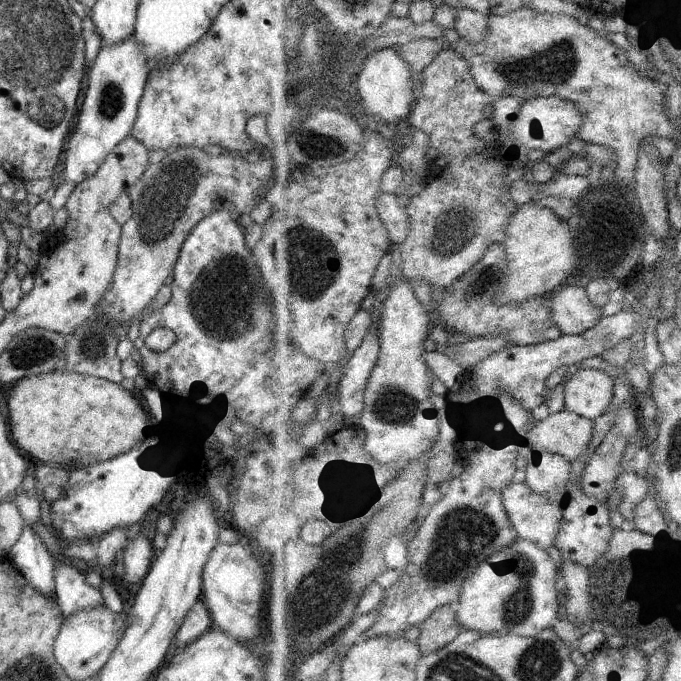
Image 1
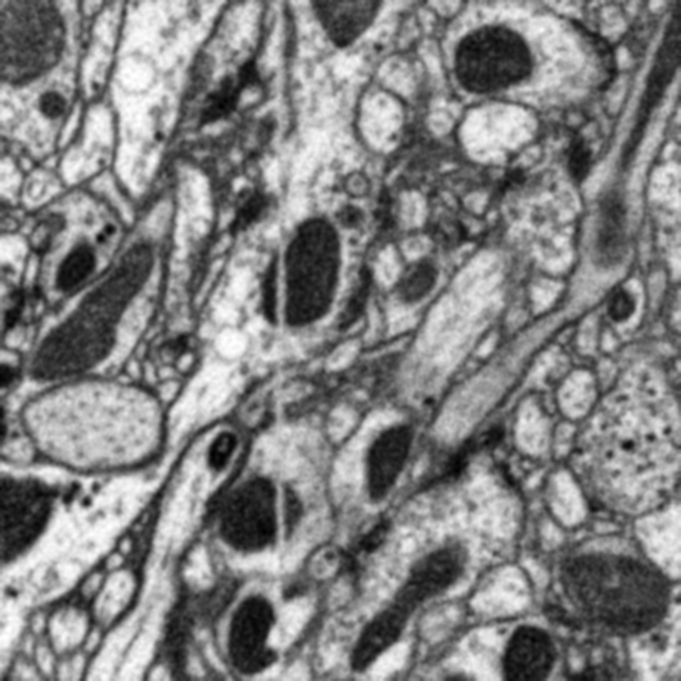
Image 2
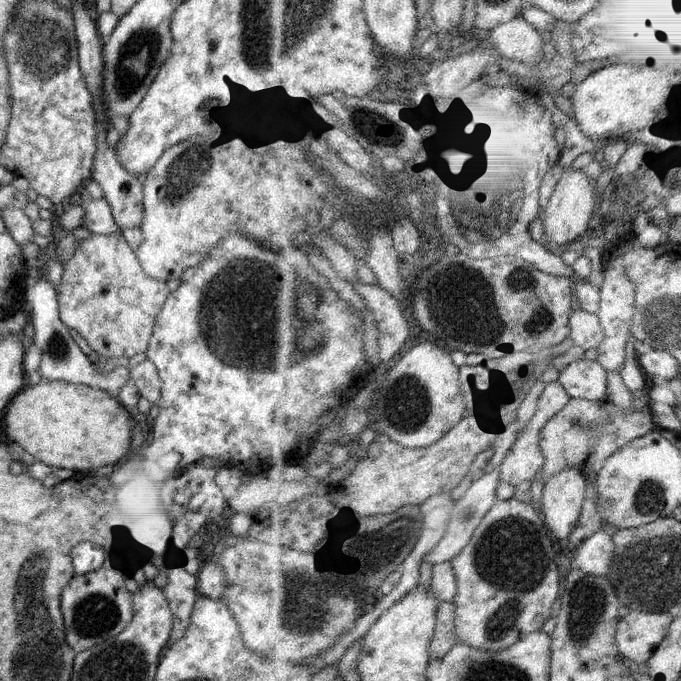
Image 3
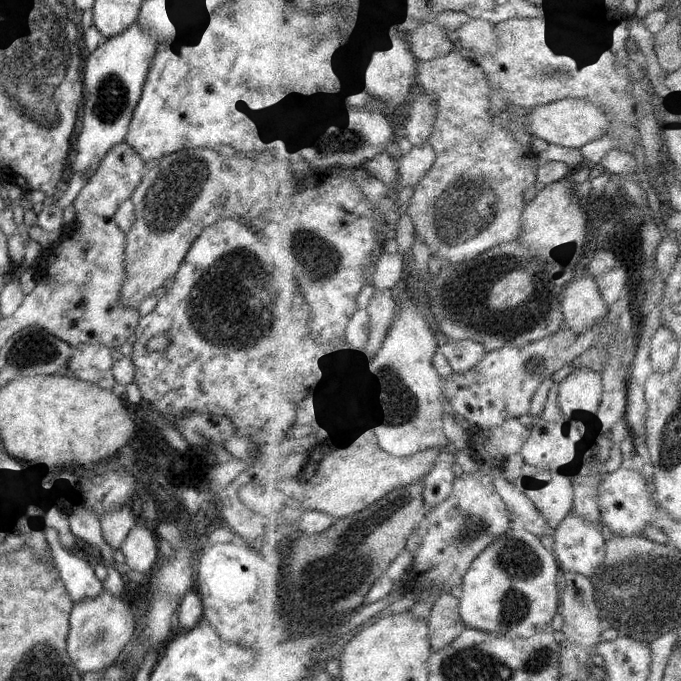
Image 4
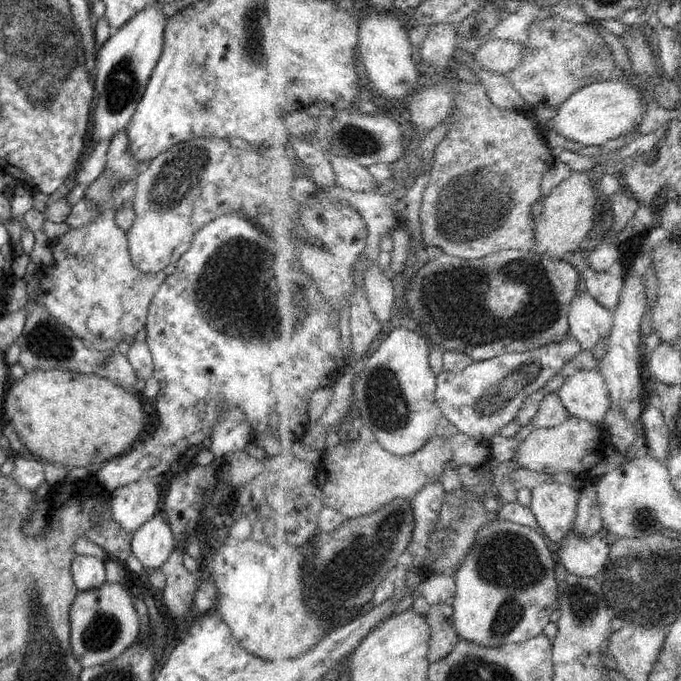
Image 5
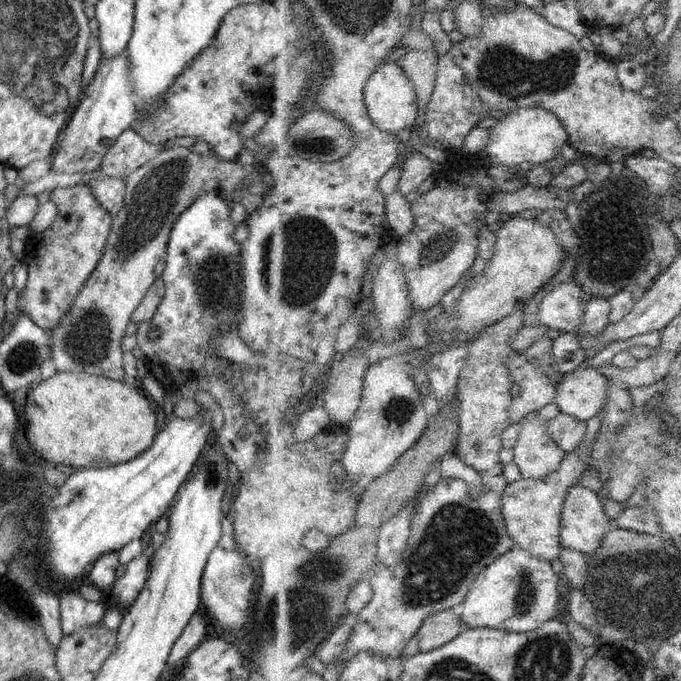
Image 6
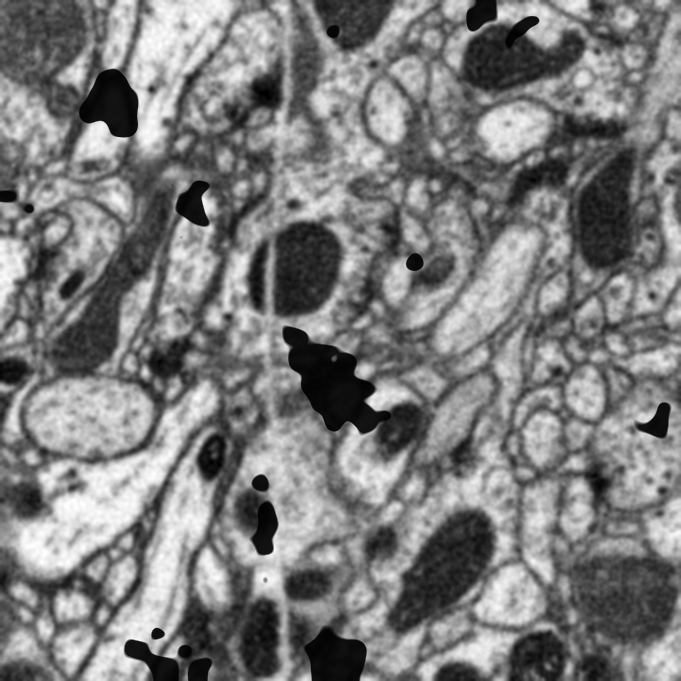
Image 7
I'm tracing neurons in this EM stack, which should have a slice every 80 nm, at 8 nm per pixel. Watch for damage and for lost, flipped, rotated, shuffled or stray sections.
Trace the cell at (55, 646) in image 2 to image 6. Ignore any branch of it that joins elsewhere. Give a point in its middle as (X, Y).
(74, 612)

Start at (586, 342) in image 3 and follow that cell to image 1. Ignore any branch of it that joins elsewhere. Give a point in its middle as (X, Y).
(573, 314)

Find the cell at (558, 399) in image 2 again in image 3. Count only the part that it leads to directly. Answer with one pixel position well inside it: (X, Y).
(585, 379)

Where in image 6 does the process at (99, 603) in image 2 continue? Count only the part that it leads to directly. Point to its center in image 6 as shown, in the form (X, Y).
(126, 589)

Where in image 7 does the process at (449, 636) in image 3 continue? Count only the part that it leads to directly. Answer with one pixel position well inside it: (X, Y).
(448, 632)

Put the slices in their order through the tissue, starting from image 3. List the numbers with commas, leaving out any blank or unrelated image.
3, 5, 4, 1, 6, 7, 2

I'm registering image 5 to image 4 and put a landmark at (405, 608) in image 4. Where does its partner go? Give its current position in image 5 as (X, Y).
(403, 617)

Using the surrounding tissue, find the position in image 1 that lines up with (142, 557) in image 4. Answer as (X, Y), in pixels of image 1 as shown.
(146, 557)

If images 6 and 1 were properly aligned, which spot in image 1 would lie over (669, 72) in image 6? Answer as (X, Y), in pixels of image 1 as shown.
(672, 55)

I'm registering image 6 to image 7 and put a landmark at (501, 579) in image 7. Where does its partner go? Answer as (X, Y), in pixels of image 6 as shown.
(496, 578)

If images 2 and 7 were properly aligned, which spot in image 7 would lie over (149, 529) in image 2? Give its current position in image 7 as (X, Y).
(149, 524)

